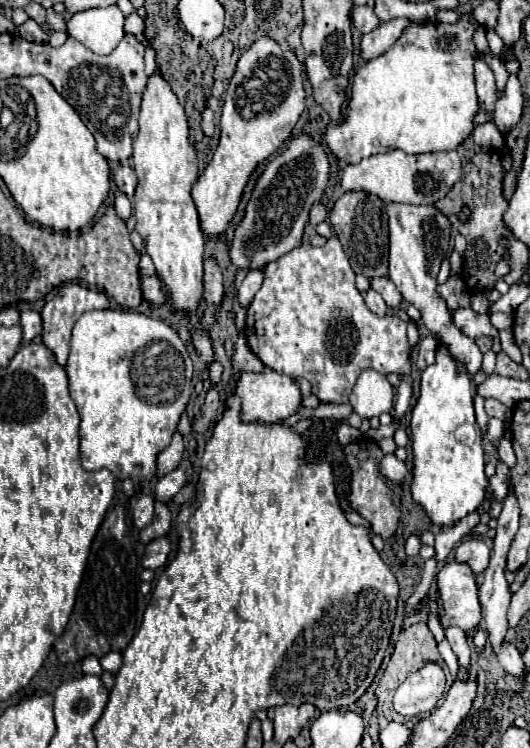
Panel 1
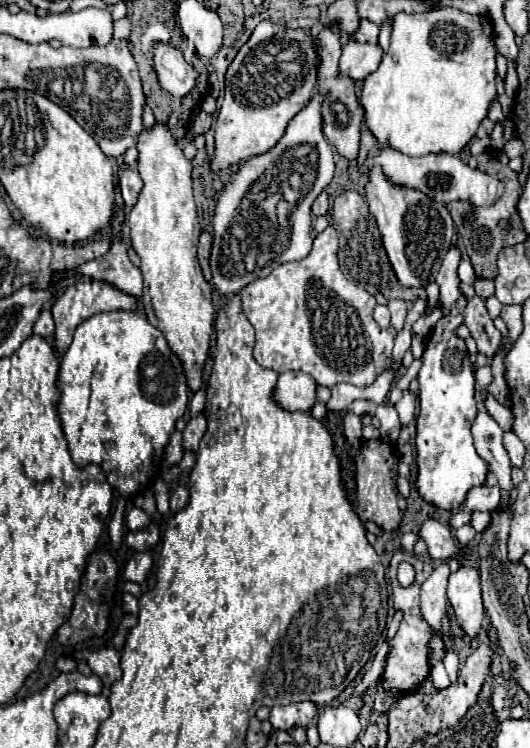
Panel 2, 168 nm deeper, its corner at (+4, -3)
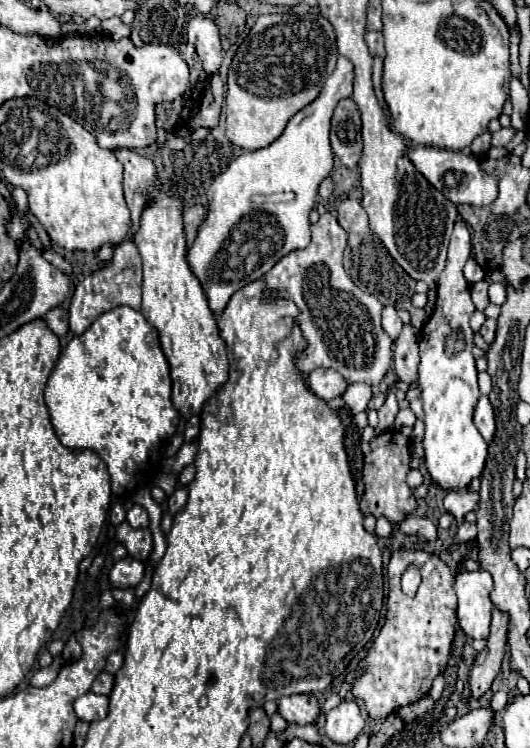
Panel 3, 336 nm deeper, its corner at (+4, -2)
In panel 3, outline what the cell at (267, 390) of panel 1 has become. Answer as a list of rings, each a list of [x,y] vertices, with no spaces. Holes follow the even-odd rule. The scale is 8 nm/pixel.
[[[315,369],[305,375],[305,383],[323,401],[339,397],[347,387],[347,381],[333,369]]]

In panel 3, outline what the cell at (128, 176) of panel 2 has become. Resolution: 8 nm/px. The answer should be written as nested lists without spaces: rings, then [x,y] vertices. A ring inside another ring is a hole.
[[[117,149],[115,155],[117,155],[117,159],[121,161],[121,165],[125,169],[123,191],[125,191],[127,207],[131,211],[133,231],[137,231],[141,211],[143,211],[145,203],[147,203],[147,185],[159,181],[157,169],[155,169],[153,161],[137,155],[131,149]]]

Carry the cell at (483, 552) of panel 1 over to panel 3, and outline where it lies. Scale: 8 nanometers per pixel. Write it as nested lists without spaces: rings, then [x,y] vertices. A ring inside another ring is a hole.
[[[407,517],[399,523],[399,527],[405,535],[425,537],[429,543],[437,541],[437,525],[427,517]]]

